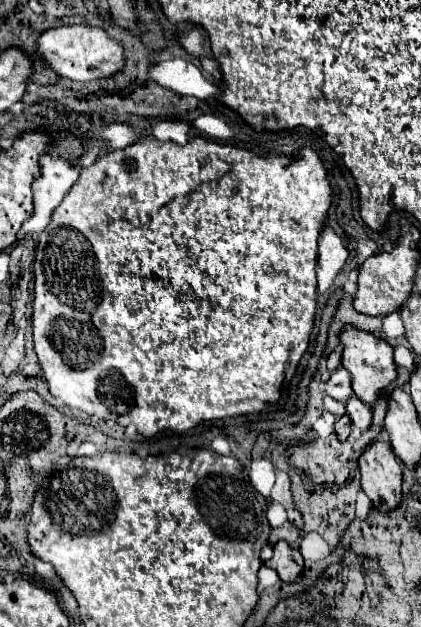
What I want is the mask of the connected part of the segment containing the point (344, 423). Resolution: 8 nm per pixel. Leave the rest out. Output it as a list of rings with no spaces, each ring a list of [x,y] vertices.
[[[343,414],[339,420],[337,420],[337,424],[335,424],[335,432],[337,432],[337,438],[343,442],[343,440],[347,440],[347,436],[351,434],[351,420],[347,418],[347,414]]]

